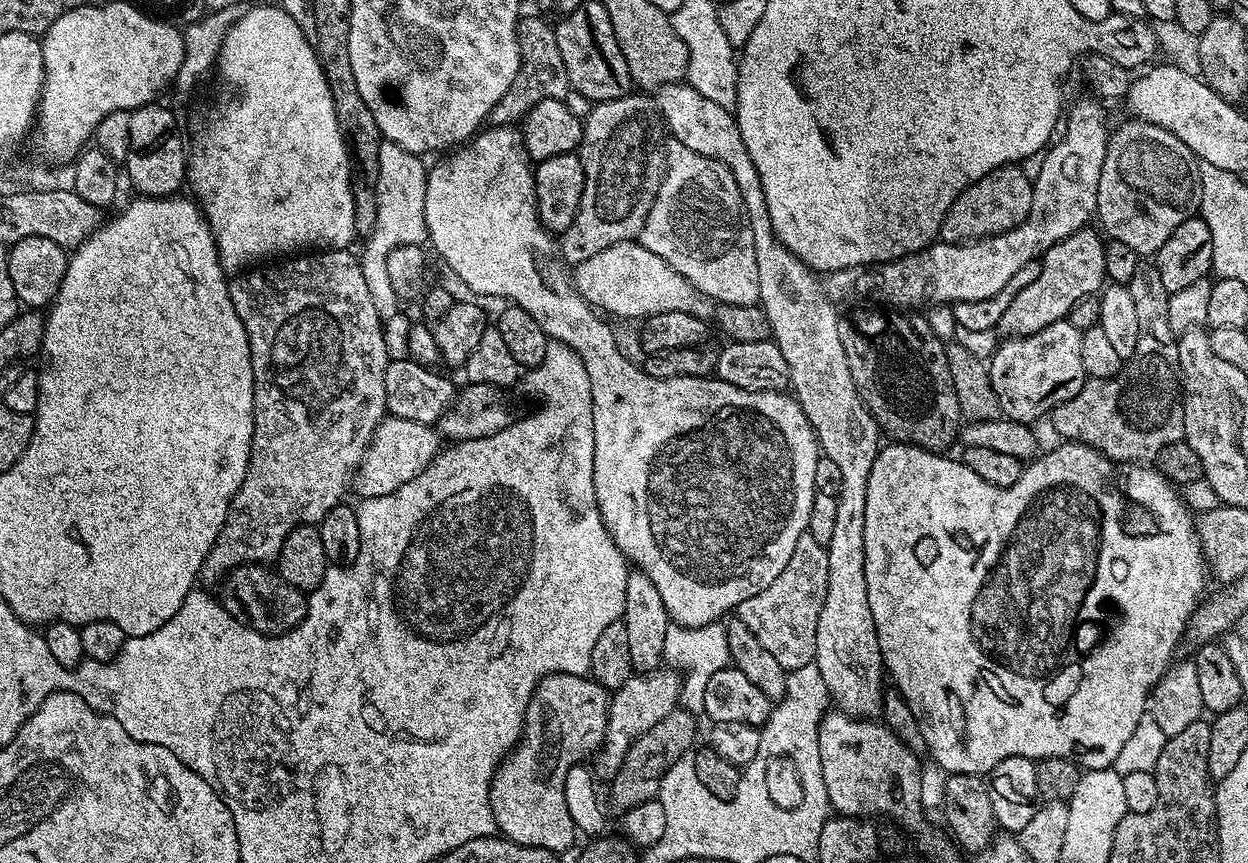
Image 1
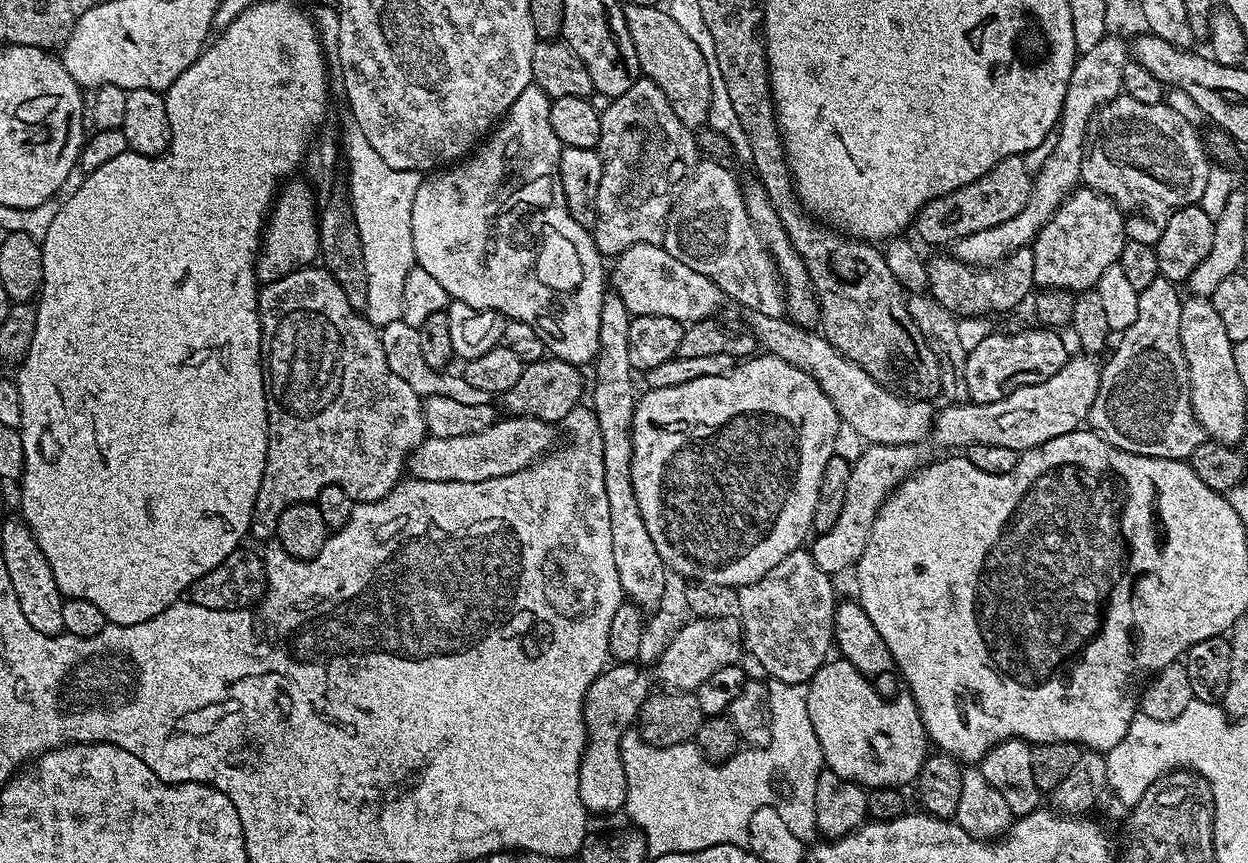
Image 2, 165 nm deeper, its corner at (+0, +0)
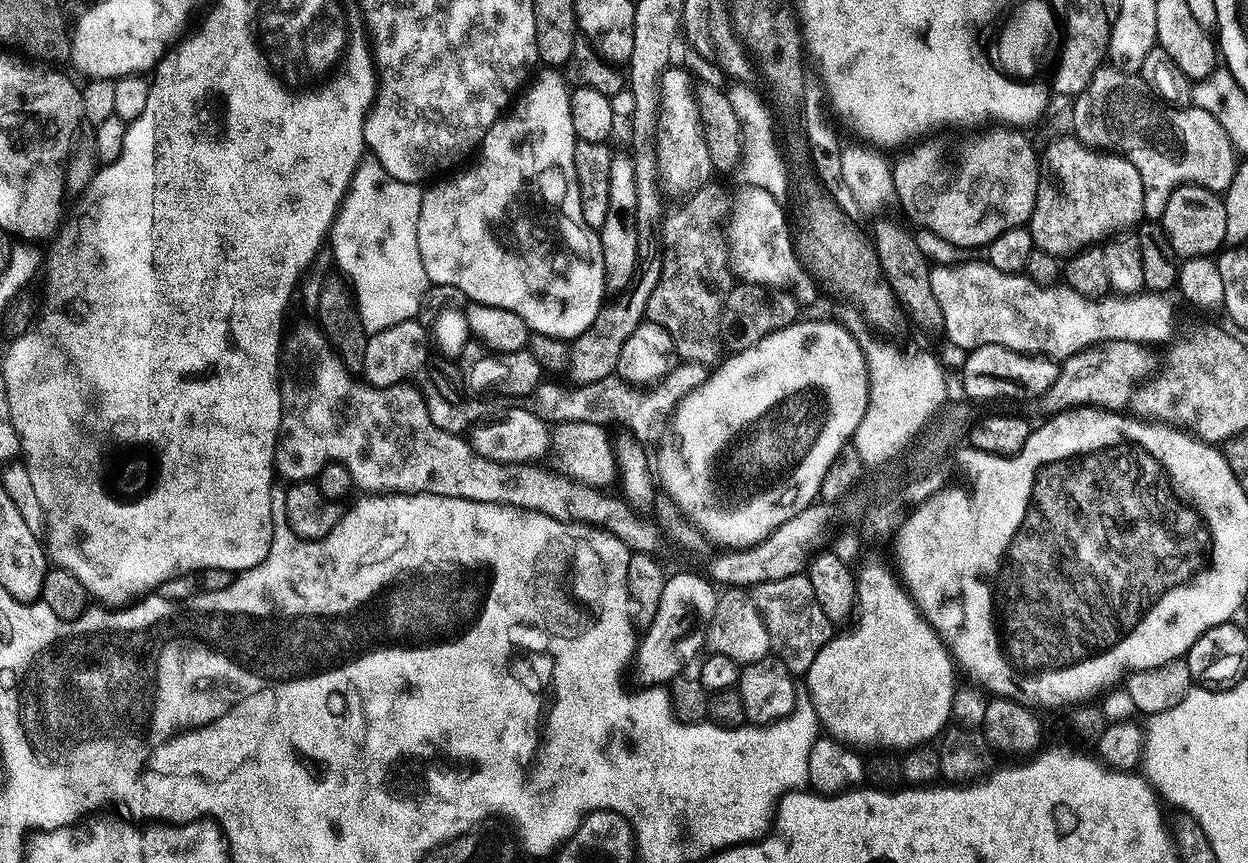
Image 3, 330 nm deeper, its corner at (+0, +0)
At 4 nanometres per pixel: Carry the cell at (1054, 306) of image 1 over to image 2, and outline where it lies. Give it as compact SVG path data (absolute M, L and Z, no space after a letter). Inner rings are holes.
M1077 187L1068 195L1060 209L1050 217L1046 226L1040 228L1030 247L1034 254L1034 285L1041 288L1065 288L1071 292L1082 292L1095 289L1098 278L1102 278L1106 266L1119 261L1125 242L1124 216L1109 196L1096 192L1092 188Z

